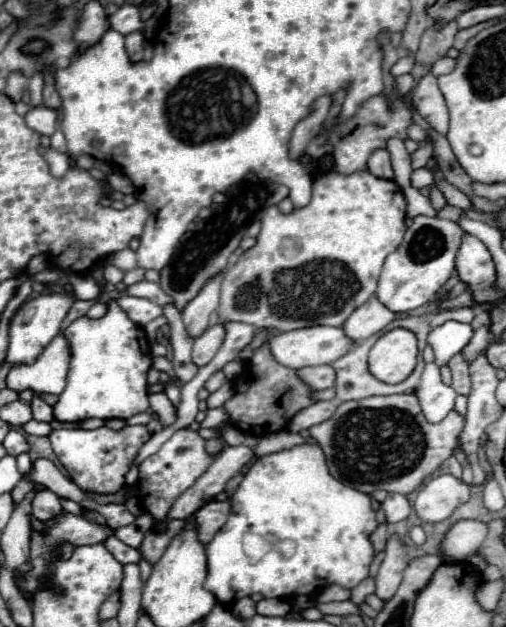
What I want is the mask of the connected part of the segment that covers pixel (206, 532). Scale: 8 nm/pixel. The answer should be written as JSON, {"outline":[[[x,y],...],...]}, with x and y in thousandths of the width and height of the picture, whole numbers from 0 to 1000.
{"outline":[[[419,799],[411,805],[403,805],[399,812],[391,812],[383,818],[387,831],[391,831],[391,860],[399,866],[415,866],[419,856],[435,847],[435,841],[447,834],[455,818],[455,802],[443,799]]]}

